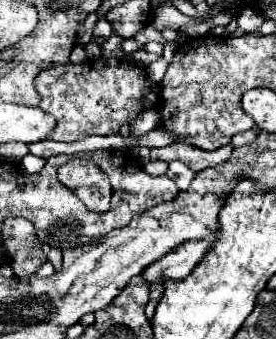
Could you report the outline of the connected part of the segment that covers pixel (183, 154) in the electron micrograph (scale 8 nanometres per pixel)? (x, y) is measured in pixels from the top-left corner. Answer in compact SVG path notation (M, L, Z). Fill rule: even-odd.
M178 142L178 144L170 144L166 148L154 148L152 150L152 160L164 160L164 162L170 162L170 160L180 160L184 162L186 166L190 166L192 170L200 172L208 166L218 166L222 162L226 162L226 158L230 158L232 154L232 146L226 144L214 152L206 152L206 150L200 150L196 146L190 146L190 144L184 144L184 142Z

